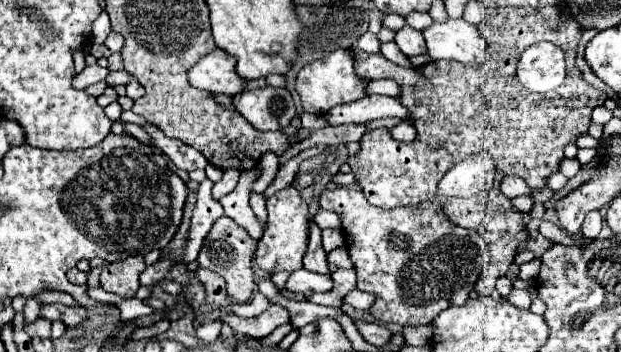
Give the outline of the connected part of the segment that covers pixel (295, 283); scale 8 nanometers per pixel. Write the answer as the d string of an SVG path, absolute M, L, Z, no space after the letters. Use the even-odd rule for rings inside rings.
M297 269L289 275L285 287L287 291L303 293L309 297L311 293L317 293L317 291L331 291L333 281L329 277L317 277L317 273L309 273L307 269Z

